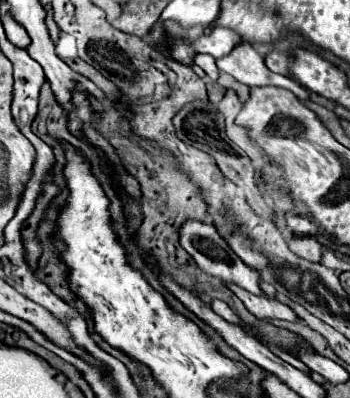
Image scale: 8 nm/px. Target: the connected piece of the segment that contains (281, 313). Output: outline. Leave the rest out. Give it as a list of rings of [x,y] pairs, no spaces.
[[[228,285],[228,287],[238,295],[238,299],[246,305],[246,309],[248,309],[252,315],[256,315],[258,319],[284,319],[284,321],[292,321],[294,311],[292,311],[288,305],[280,303],[278,299],[256,297],[256,295],[244,291],[244,289],[238,287],[238,285]]]

